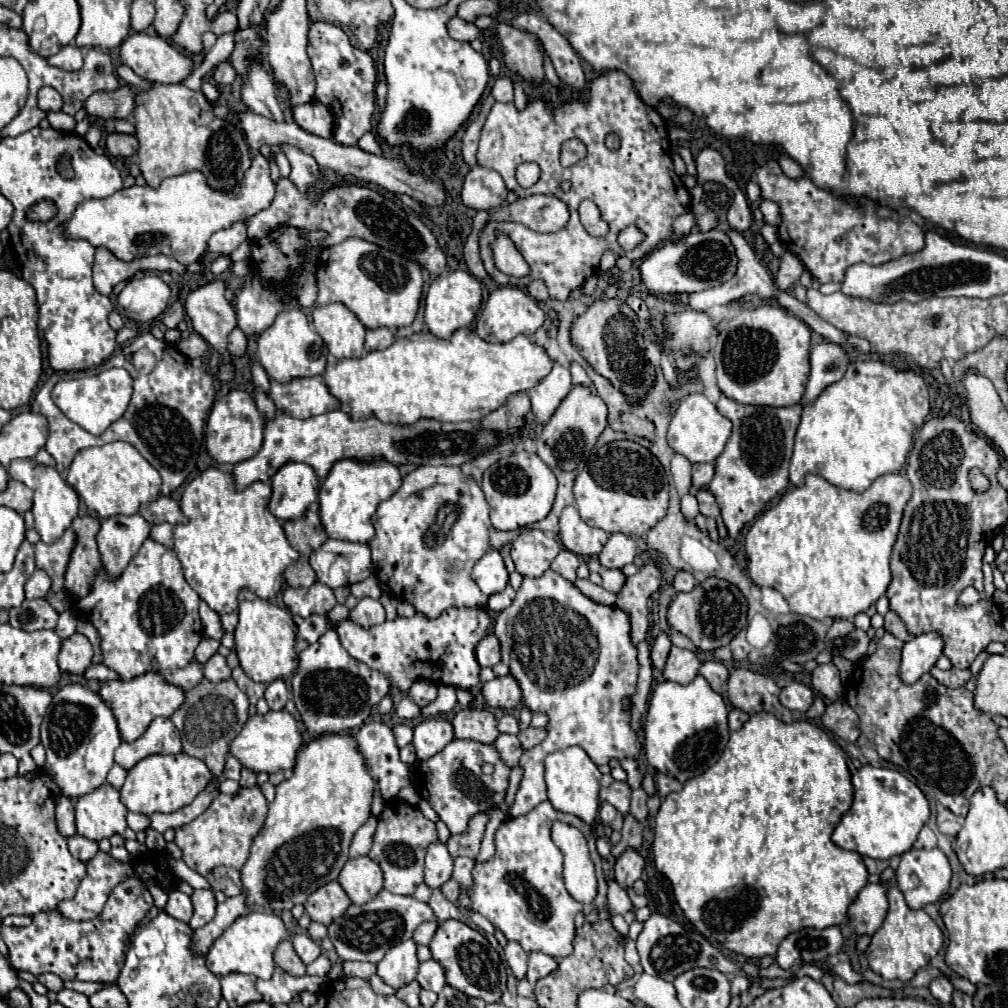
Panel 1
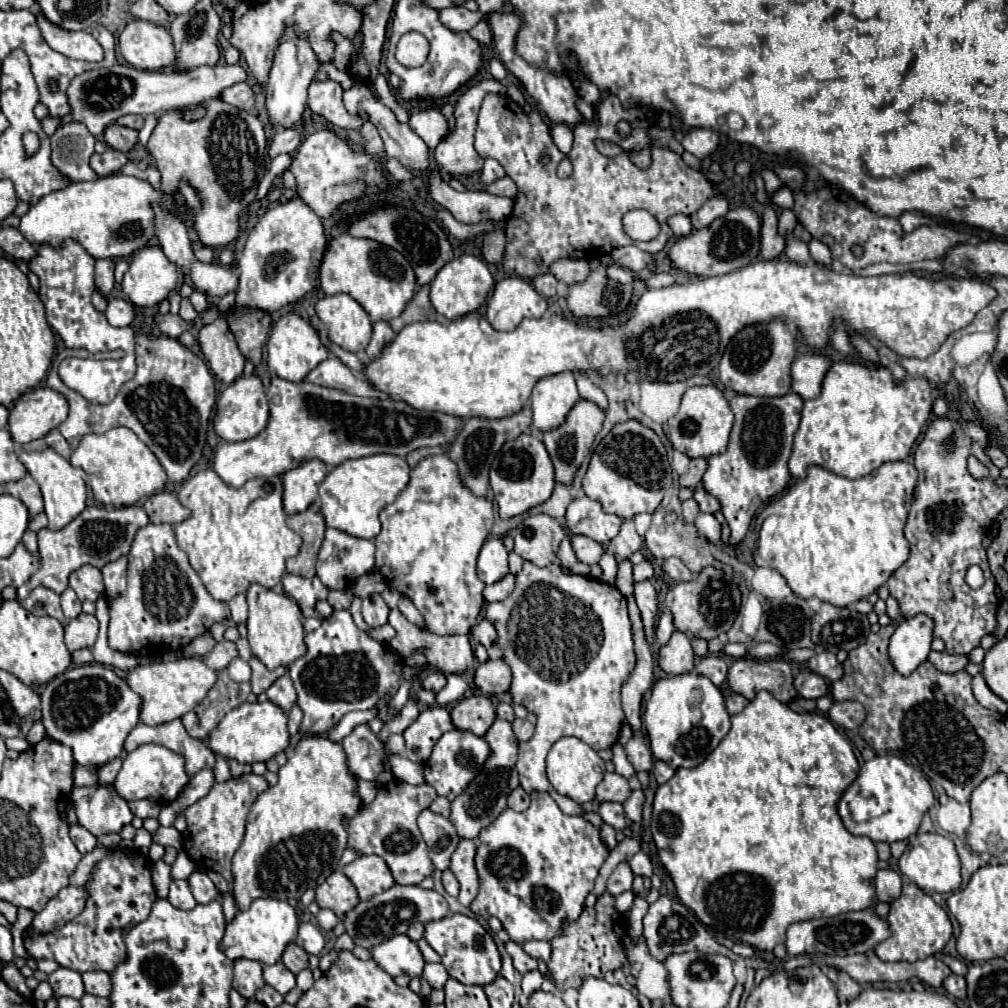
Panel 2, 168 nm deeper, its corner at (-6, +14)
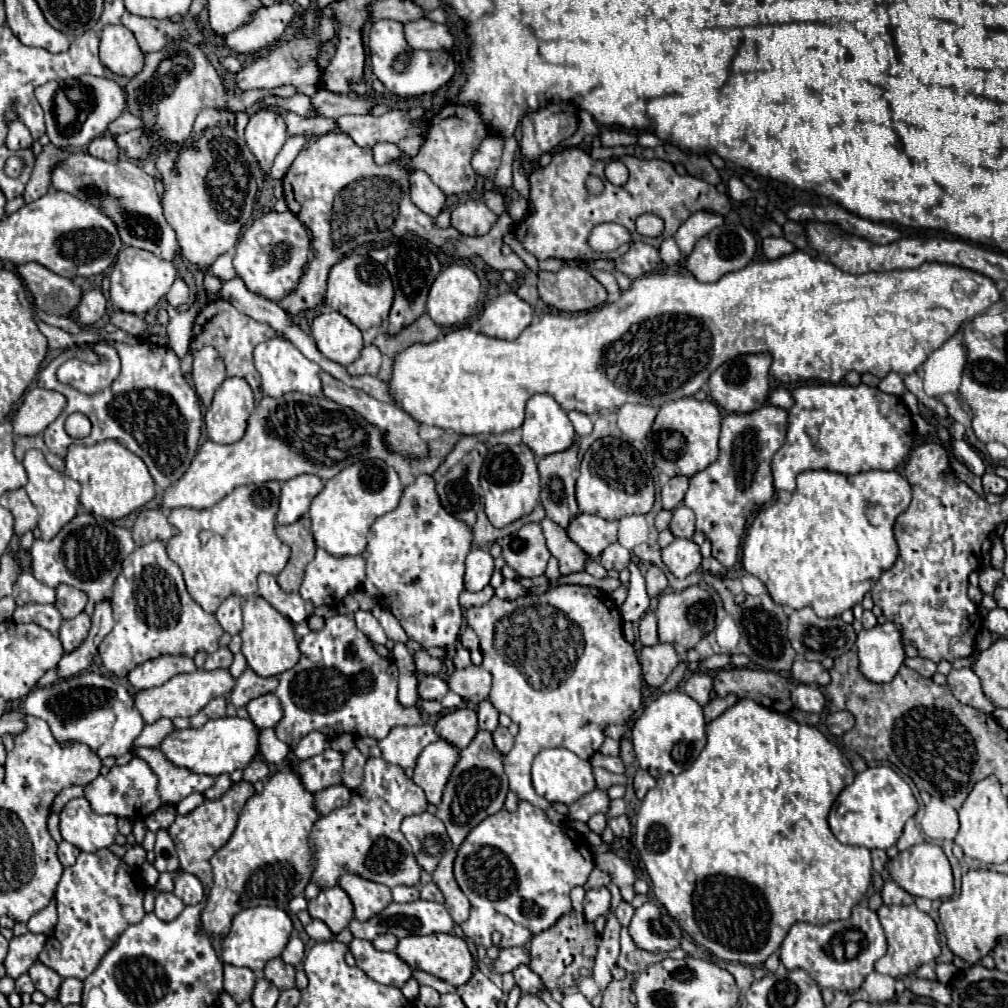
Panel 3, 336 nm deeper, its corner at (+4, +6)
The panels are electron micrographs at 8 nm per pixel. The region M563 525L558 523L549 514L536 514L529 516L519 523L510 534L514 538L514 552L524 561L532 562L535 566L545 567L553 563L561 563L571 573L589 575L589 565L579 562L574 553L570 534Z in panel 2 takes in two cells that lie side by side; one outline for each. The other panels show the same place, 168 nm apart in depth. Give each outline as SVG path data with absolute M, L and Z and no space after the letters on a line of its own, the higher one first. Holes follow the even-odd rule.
M549 514L529 516L510 534L514 538L514 552L524 561L545 567L557 563L557 552L562 539L568 535L566 528Z
M570 534L566 535L566 537L562 539L562 543L557 552L557 559L558 562L561 563L561 566L567 568L571 573L589 575L590 566L583 564L583 562L579 562L578 558L576 558Z

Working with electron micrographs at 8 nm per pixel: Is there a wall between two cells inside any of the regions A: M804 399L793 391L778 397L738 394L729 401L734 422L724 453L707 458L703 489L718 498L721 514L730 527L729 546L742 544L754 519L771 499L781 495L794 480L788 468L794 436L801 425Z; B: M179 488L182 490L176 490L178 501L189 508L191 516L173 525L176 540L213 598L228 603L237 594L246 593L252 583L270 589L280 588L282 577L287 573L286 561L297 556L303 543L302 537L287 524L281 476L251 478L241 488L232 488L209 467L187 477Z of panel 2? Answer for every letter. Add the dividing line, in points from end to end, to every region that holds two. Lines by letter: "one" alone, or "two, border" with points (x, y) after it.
A: one
B: one

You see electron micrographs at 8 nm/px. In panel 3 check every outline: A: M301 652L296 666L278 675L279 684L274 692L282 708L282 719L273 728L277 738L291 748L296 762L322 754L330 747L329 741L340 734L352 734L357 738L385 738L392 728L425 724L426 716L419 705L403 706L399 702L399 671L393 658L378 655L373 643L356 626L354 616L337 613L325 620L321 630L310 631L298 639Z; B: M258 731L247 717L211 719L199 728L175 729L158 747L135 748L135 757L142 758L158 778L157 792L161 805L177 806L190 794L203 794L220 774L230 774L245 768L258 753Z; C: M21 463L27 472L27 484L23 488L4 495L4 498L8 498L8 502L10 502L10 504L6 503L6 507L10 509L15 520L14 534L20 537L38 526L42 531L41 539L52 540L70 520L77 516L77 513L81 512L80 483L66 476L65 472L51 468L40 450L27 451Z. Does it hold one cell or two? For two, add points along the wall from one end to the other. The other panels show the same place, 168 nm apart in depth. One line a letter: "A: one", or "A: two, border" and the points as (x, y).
A: two, border (329, 740), (320, 731), (313, 730), (293, 750)
B: two, border (156, 749), (179, 767), (215, 777)
C: two, border (23, 486), (29, 500), (37, 510), (38, 525)

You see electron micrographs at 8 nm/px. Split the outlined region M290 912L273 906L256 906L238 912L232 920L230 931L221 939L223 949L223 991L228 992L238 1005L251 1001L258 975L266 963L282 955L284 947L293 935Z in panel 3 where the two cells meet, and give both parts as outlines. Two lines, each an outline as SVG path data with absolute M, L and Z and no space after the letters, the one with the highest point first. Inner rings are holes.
M273 906L246 908L234 916L228 935L220 940L223 949L220 959L223 964L250 968L261 975L267 962L282 955L293 931L290 912Z
M223 964L223 991L228 992L238 1005L251 1001L258 974L246 967Z

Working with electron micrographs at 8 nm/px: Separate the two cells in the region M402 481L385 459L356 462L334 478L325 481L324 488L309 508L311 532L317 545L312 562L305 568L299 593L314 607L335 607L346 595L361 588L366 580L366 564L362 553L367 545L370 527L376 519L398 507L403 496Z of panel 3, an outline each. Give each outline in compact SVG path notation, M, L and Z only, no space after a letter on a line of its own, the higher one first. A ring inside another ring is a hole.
M385 459L356 462L341 470L334 478L326 480L324 488L314 498L309 508L311 532L317 548L322 548L335 557L362 555L367 545L370 527L380 516L384 516L398 507L404 488L398 473L385 462Z
M317 548L312 562L306 565L299 593L304 600L312 602L314 607L335 607L346 595L363 586L366 573L365 560L361 555L335 557L328 554L326 550Z

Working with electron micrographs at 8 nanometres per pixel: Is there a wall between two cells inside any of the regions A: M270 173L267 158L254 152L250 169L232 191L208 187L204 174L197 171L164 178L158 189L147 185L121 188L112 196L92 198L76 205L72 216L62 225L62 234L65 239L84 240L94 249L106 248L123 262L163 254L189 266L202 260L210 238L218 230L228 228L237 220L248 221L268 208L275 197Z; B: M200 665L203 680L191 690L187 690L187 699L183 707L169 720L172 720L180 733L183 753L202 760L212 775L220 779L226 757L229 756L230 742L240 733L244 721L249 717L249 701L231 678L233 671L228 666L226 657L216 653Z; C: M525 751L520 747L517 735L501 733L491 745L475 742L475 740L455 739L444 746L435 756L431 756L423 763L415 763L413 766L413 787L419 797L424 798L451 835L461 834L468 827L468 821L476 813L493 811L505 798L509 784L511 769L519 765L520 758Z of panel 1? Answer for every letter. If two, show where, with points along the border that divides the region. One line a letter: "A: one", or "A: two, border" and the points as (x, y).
A: one
B: two, border (203, 678), (206, 677), (215, 682), (230, 678)
C: two, border (492, 745), (499, 758), (510, 769)

